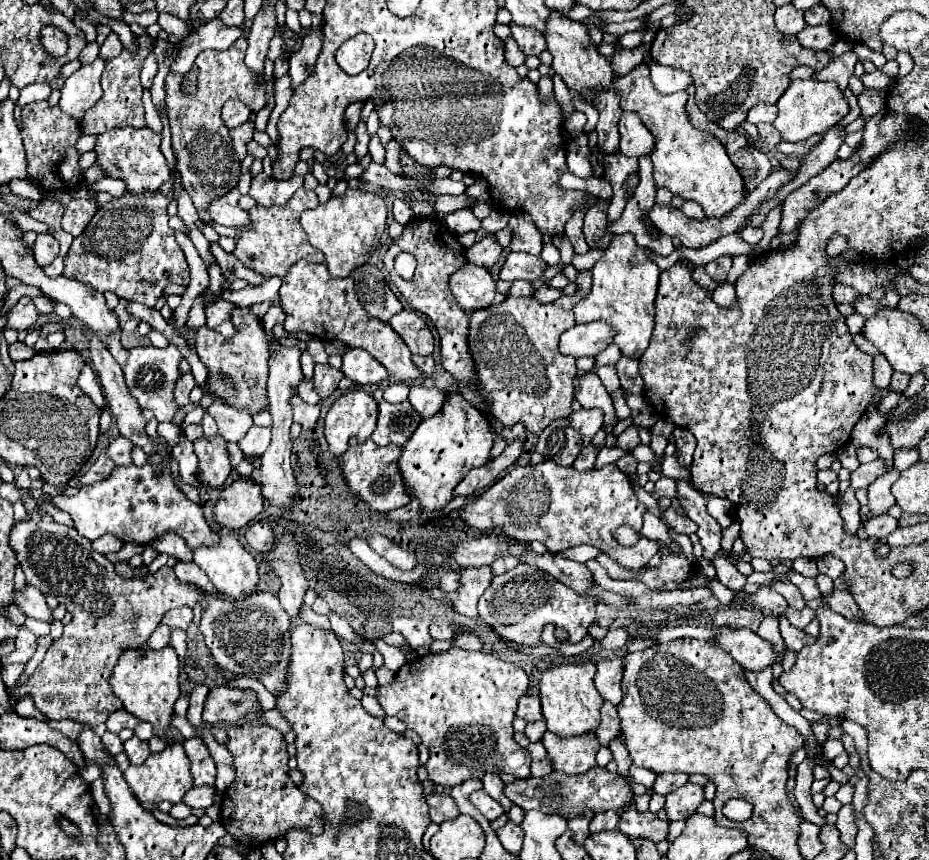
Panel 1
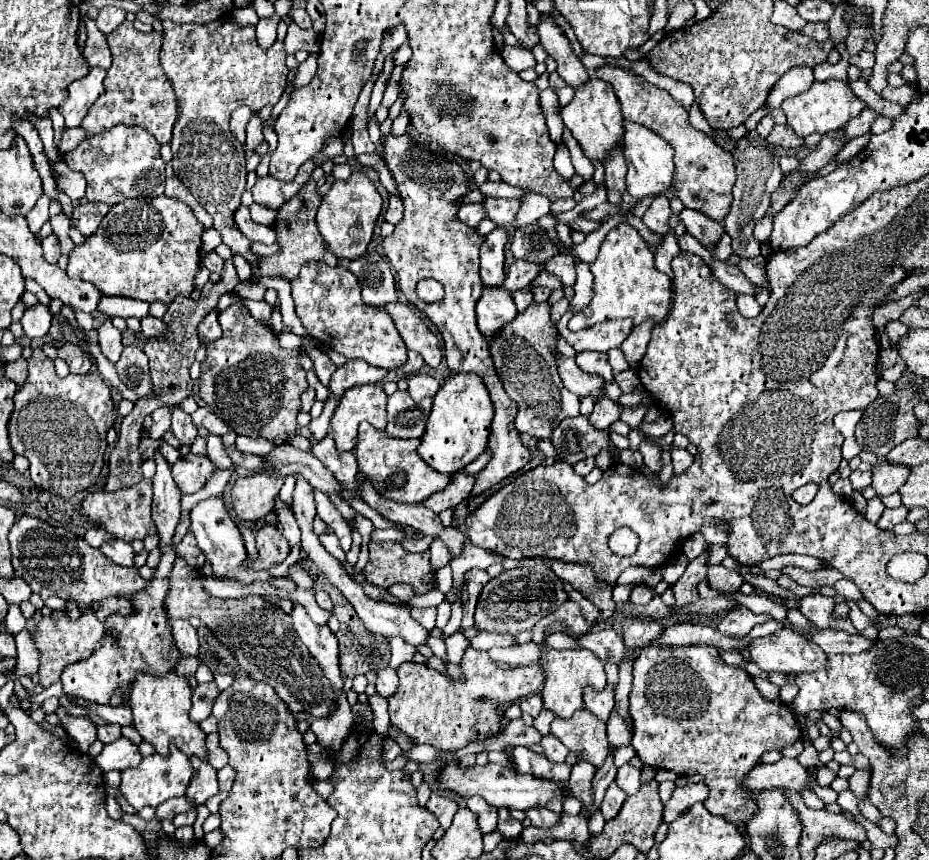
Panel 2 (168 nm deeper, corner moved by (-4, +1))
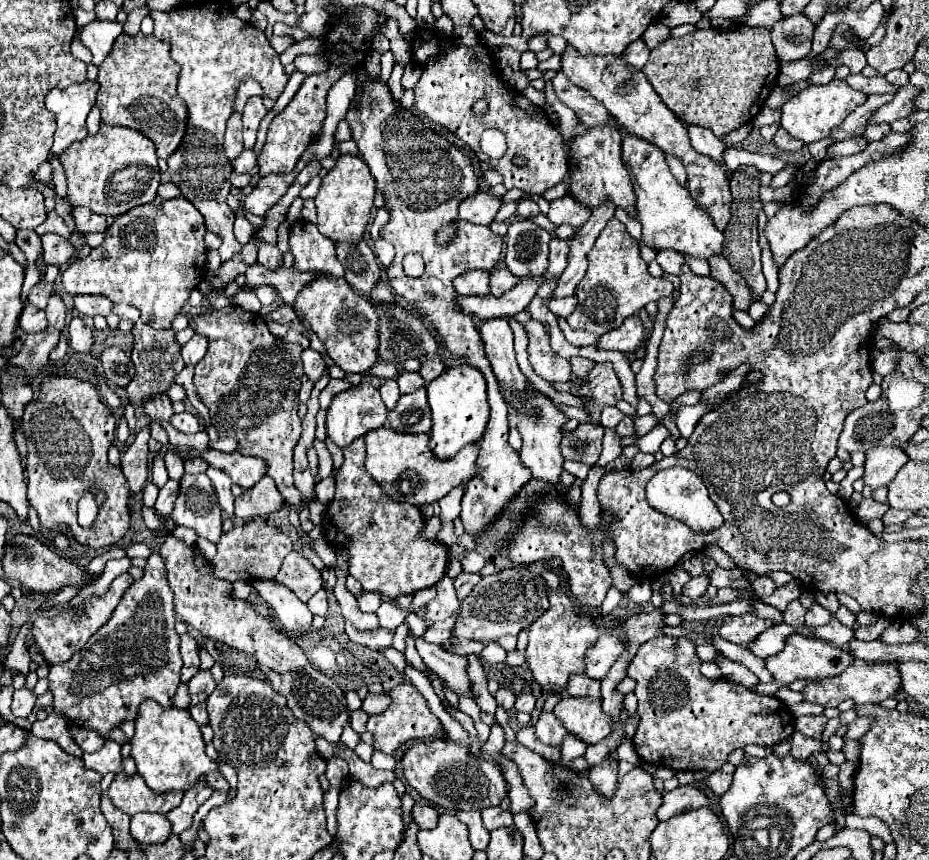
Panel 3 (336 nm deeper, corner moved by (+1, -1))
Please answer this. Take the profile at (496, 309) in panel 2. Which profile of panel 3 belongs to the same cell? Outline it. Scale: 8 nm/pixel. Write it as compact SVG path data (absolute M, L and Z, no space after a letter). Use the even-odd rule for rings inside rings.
M495 317L487 321L479 321L477 329L481 333L485 353L491 361L493 373L497 375L497 381L501 385L501 391L511 403L513 393L525 389L525 375L521 373L517 361L515 361L515 351L513 351L513 331L507 323L505 317Z

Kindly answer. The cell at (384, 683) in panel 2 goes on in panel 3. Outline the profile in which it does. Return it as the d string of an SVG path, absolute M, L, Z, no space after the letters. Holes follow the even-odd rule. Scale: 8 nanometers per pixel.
M369 693L363 701L363 709L373 715L373 713L383 713L391 705L391 695L389 693Z

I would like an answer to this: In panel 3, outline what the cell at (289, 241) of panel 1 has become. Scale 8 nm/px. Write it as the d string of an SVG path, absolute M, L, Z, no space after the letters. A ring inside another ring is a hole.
M297 221L289 231L289 247L297 271L321 271L343 277L343 265L335 257L335 243L327 241L315 223Z

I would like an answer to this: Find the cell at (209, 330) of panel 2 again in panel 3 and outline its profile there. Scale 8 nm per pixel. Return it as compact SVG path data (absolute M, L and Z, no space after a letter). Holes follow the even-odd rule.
M195 333L195 335L183 345L183 351L181 351L181 353L183 353L183 359L185 359L185 365L197 365L197 363L205 357L207 345L209 345L207 337Z

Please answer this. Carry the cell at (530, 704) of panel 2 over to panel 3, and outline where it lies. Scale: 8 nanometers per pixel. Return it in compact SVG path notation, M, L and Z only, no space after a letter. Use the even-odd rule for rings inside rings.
M529 691L521 693L521 695L517 697L517 701L515 701L515 711L531 713L533 709L535 709L535 695L533 695L533 693L529 693Z

